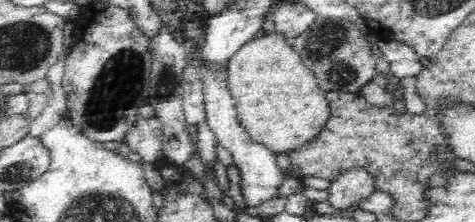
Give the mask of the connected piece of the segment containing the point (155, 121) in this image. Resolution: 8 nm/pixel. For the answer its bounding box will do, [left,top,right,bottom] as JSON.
[125,116,166,168]

